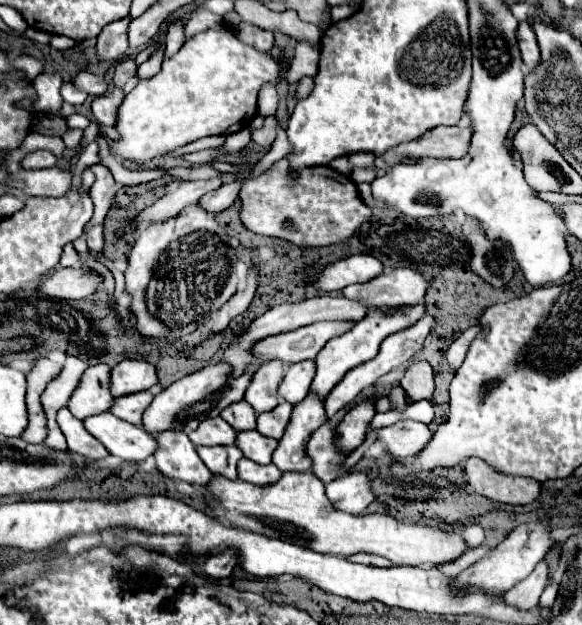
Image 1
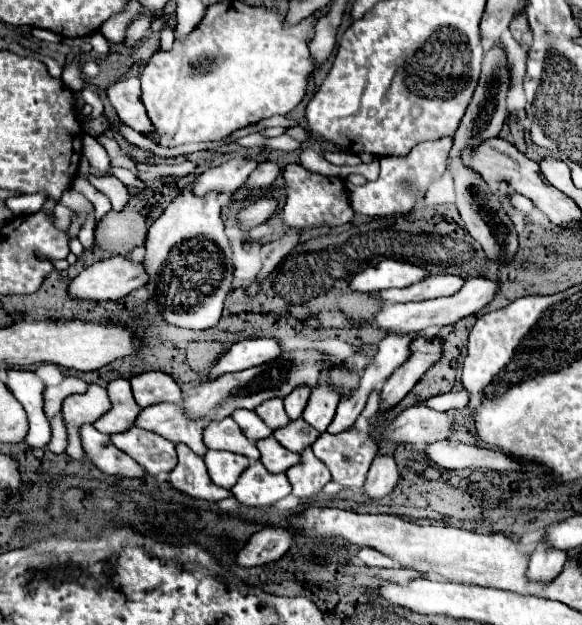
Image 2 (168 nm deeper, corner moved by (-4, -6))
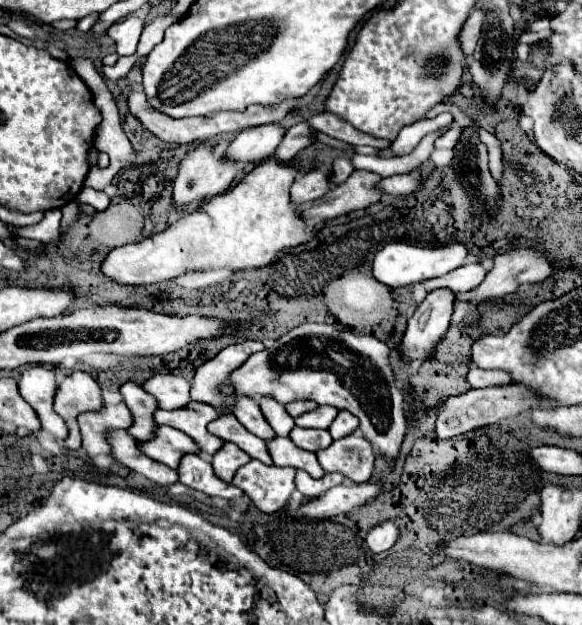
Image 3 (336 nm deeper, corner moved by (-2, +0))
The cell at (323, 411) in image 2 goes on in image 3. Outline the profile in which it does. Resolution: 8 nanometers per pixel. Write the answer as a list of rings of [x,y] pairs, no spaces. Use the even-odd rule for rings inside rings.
[[[318,407],[312,413],[304,413],[296,417],[298,427],[314,427],[314,429],[328,429],[336,419],[338,411],[332,407]]]

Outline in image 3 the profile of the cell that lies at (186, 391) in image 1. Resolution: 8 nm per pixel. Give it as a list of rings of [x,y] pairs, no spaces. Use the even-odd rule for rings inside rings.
[[[304,323],[304,325],[300,325],[300,327],[292,329],[292,331],[288,331],[284,337],[280,337],[272,349],[264,349],[264,351],[260,351],[260,353],[250,355],[248,361],[246,361],[242,367],[238,367],[238,369],[232,373],[230,379],[232,379],[232,385],[236,387],[236,395],[248,395],[248,397],[254,397],[254,395],[272,395],[272,397],[274,397],[278,403],[282,403],[282,405],[286,405],[286,403],[290,403],[290,401],[296,401],[296,399],[312,399],[312,401],[316,401],[318,405],[332,405],[332,407],[336,407],[338,411],[342,411],[342,409],[344,409],[344,411],[350,411],[352,415],[356,415],[356,417],[360,419],[360,429],[364,431],[364,435],[368,437],[368,441],[374,445],[374,449],[376,449],[378,453],[386,455],[388,459],[394,459],[394,457],[398,455],[398,451],[400,451],[400,445],[402,445],[402,439],[404,439],[404,433],[406,433],[406,415],[404,415],[404,395],[402,395],[402,391],[396,387],[394,373],[392,373],[392,367],[390,367],[388,357],[390,357],[390,349],[388,349],[382,341],[378,341],[376,337],[370,337],[370,335],[354,335],[354,333],[350,333],[350,331],[338,331],[334,325],[326,325],[326,323]]]

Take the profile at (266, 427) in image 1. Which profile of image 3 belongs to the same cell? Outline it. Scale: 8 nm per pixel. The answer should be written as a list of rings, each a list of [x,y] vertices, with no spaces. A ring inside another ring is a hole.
[[[294,427],[292,433],[290,433],[290,439],[304,451],[320,451],[320,449],[326,449],[332,445],[332,437],[326,429],[300,429],[300,427]]]

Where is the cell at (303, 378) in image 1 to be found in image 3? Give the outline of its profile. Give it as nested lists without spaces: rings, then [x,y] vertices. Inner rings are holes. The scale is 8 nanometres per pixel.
[[[292,401],[286,405],[286,411],[292,415],[292,417],[300,417],[302,413],[308,413],[308,411],[314,411],[318,405],[316,401]]]

